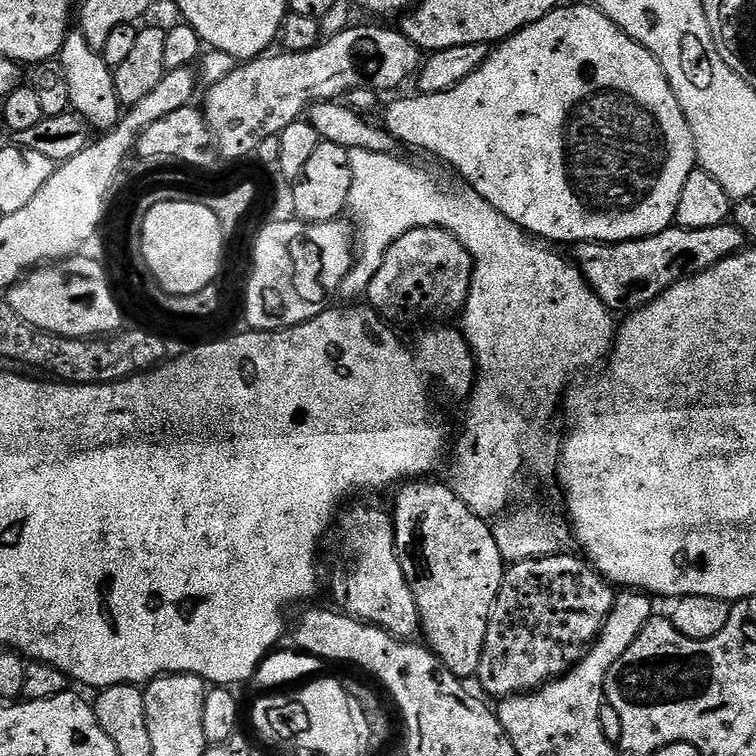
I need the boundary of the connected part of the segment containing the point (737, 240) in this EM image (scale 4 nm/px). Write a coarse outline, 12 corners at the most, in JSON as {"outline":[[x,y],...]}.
{"outline":[[731,222],[575,245],[606,308],[631,314],[741,251]]}

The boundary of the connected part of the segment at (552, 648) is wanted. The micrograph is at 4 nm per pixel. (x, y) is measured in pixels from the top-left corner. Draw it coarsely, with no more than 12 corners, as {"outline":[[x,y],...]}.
{"outline":[[583,557],[511,565],[477,681],[495,698],[565,674],[615,589]]}

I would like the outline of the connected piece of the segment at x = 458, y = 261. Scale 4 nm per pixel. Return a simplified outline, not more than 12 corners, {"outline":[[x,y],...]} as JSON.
{"outline":[[444,228],[384,251],[366,300],[385,321],[463,313],[472,259]]}

